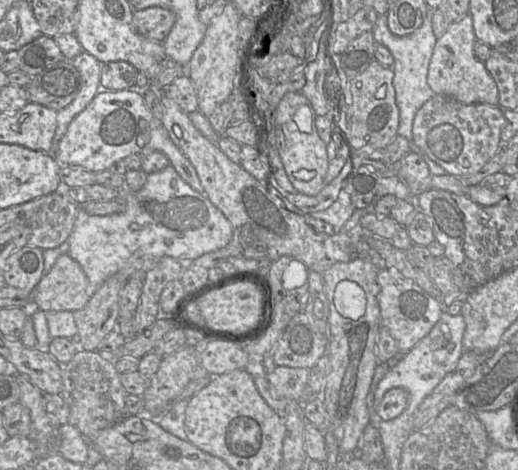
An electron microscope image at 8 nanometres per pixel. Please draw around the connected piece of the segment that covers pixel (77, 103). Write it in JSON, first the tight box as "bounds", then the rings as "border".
{"bounds":[51,51,102,158],"border":[[[83,51],[69,60],[81,77],[80,89],[75,99],[57,112],[57,128],[51,146],[51,155],[55,158],[59,140],[65,134],[70,122],[82,112],[100,90],[102,64],[94,56]]]}

